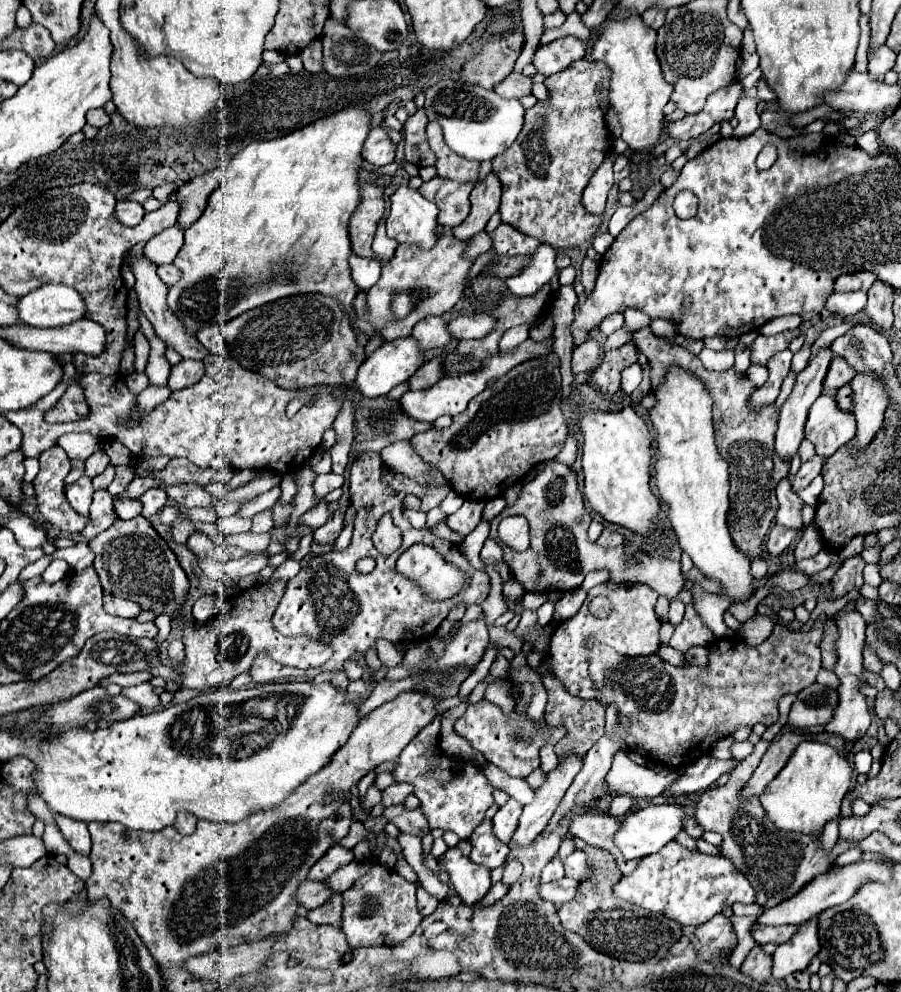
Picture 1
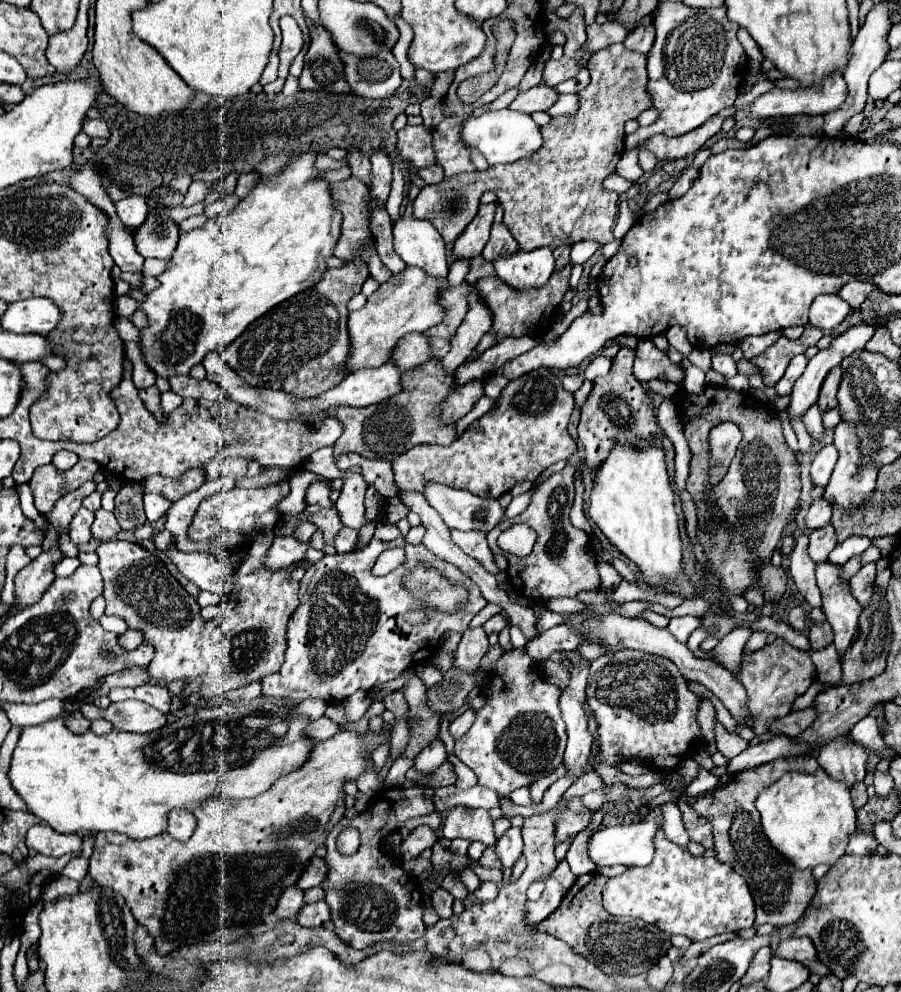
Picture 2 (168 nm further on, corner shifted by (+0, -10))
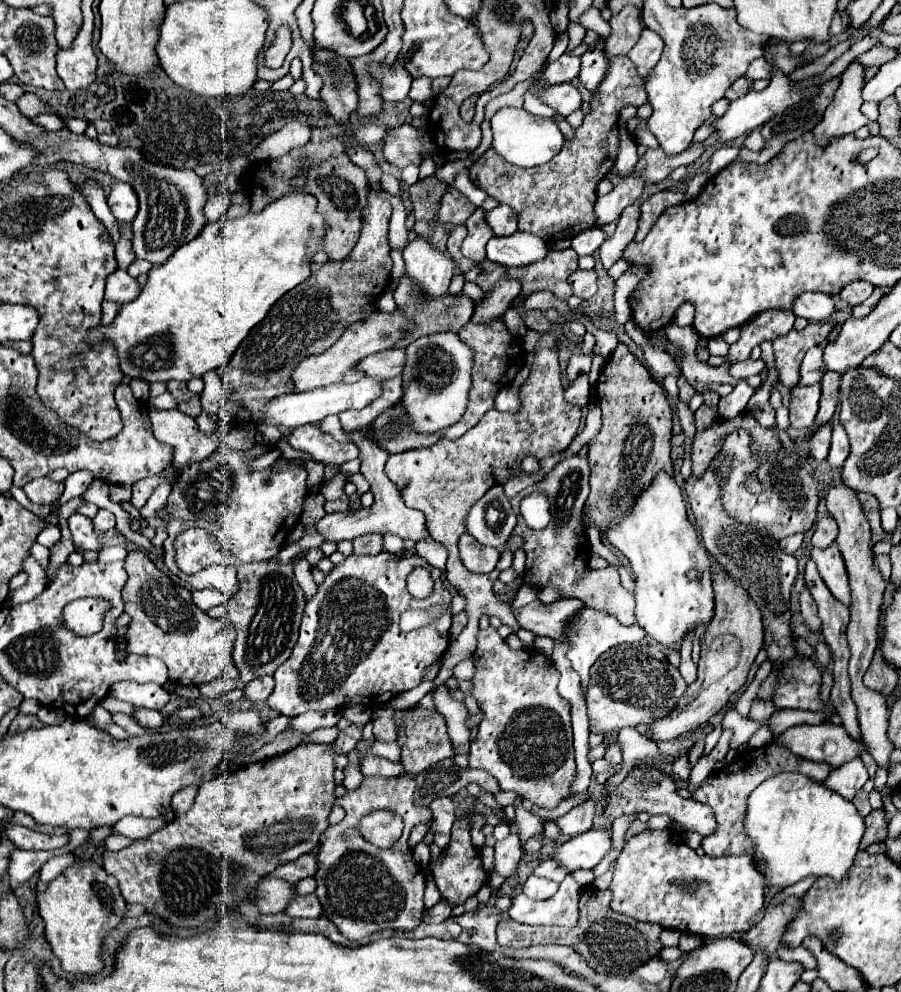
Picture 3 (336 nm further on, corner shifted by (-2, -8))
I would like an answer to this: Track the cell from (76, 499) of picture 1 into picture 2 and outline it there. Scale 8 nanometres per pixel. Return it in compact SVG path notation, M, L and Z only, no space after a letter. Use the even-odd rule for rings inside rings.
M84 506L76 512L76 516L72 518L70 524L70 538L74 544L84 544L92 538L90 534L90 526L94 522L94 512L88 512Z

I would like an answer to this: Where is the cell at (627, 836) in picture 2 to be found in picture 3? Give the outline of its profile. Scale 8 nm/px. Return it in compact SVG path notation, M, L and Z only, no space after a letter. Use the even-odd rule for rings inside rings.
M588 830L584 834L578 834L552 850L554 862L562 866L568 872L580 870L580 868L594 868L610 850L610 836L606 830Z

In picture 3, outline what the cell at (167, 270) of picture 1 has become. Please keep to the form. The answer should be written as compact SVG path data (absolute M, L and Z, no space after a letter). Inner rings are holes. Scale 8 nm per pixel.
M116 270L106 280L106 300L114 302L130 302L140 294L138 282L128 276L126 270Z

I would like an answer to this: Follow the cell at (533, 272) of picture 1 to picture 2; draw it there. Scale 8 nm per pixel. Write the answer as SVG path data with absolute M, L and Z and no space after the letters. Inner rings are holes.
M540 248L532 252L516 252L494 262L496 274L504 284L516 292L526 292L530 288L542 288L554 272L554 256L550 248Z

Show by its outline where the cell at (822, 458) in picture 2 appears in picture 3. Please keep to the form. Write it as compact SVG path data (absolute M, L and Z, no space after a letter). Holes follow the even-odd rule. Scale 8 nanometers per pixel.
M834 422L832 424L832 446L830 446L830 454L828 454L828 464L840 468L844 464L844 460L848 458L848 454L850 454L848 434L840 422Z

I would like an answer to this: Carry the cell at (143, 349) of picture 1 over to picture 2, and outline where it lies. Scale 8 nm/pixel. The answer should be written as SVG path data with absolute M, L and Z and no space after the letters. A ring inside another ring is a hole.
M116 318L114 324L124 342L140 342L140 330L128 318Z

